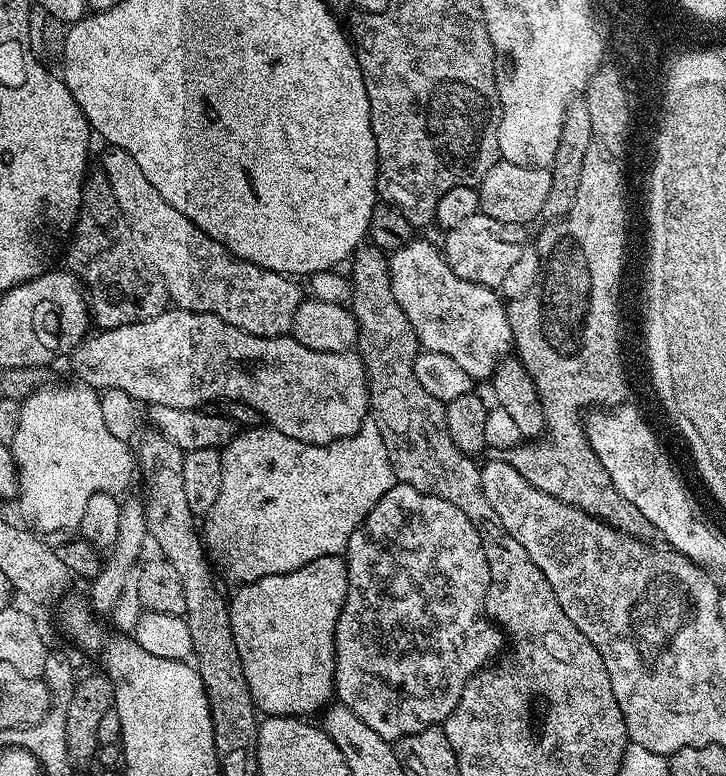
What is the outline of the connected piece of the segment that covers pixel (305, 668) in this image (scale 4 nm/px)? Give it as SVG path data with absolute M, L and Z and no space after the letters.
M343 555L327 556L318 558L290 574L274 574L266 578L258 578L249 584L239 585L235 589L236 593L231 593L228 601L230 610L230 626L234 630L234 646L238 646L238 654L242 658L242 670L246 670L246 682L250 686L252 701L257 709L265 717L269 716L295 716L297 718L311 717L311 712L323 713L324 709L333 703L336 691L336 627L338 618L342 614L342 606L346 602L348 593L348 562Z

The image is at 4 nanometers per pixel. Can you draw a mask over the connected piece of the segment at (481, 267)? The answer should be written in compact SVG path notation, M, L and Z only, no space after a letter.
M478 214L474 218L466 218L462 226L454 226L443 233L442 251L446 262L452 272L458 274L458 278L466 278L466 282L496 290L526 246L524 232L526 228L523 224L507 224L498 222L498 218Z

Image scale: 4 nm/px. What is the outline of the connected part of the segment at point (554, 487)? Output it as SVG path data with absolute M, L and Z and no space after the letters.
M593 142L590 150L586 150L586 159L582 162L582 174L578 182L578 194L570 206L568 215L555 222L545 223L546 226L541 230L540 237L534 240L534 247L539 250L542 257L542 271L538 282L522 298L507 301L508 321L512 331L515 355L528 371L529 378L536 384L540 399L550 402L550 436L552 432L552 440L536 438L531 442L521 442L515 448L503 449L502 459L510 466L514 466L514 470L518 470L518 474L522 474L526 478L526 482L530 482L530 486L534 486L562 502L573 504L575 508L590 513L597 520L609 524L611 528L625 532L628 536L634 536L637 540L648 542L653 539L651 536L654 536L652 524L646 518L646 514L642 514L642 510L638 510L638 506L630 506L630 502L626 502L626 498L622 498L622 494L618 494L618 486L614 486L614 482L610 482L610 474L606 474L606 466L602 466L602 462L598 460L598 454L594 454L588 437L584 435L582 412L580 416L580 408L584 408L583 410L615 408L629 399L628 376L624 373L624 356L620 353L620 279L624 276L624 247L628 244L628 204L624 201L624 172L620 169L620 163L618 157L610 150L606 150L606 146L601 144Z

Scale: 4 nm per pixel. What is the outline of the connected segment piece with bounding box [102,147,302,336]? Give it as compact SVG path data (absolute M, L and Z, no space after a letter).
M109 147L102 171L118 198L118 206L135 234L138 246L150 266L166 282L168 299L175 307L188 312L214 314L238 330L255 336L287 336L302 294L295 279L283 272L271 272L238 258L226 246L210 238L186 214L178 214L150 182L126 150Z

